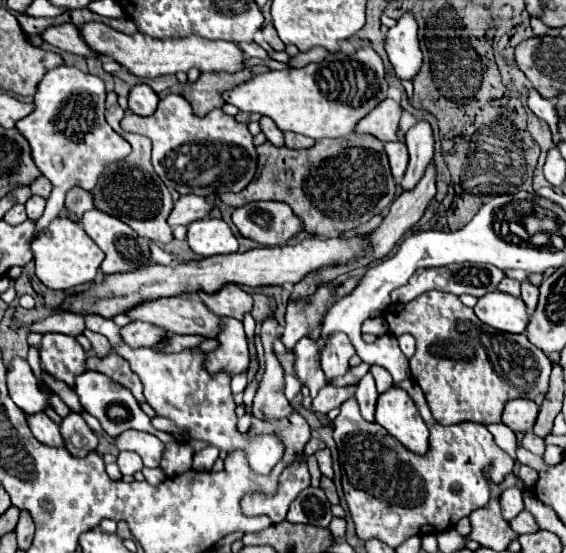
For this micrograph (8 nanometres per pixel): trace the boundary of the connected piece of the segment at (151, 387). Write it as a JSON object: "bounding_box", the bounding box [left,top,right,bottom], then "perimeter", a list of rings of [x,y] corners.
{"bounding_box":[84,314,284,474],"perimeter":[[[86,314],[84,324],[92,332],[104,334],[114,350],[130,362],[130,368],[140,376],[144,384],[144,396],[148,404],[156,410],[158,416],[164,416],[176,424],[176,428],[184,430],[192,440],[204,440],[210,446],[220,448],[224,454],[234,450],[242,450],[248,458],[250,468],[256,474],[270,474],[276,462],[284,456],[284,442],[278,434],[252,434],[238,430],[236,402],[230,388],[232,376],[224,370],[210,374],[206,370],[206,352],[202,348],[186,348],[178,354],[162,354],[152,348],[128,348],[120,342],[118,326],[110,318],[102,318],[100,314]]]}

